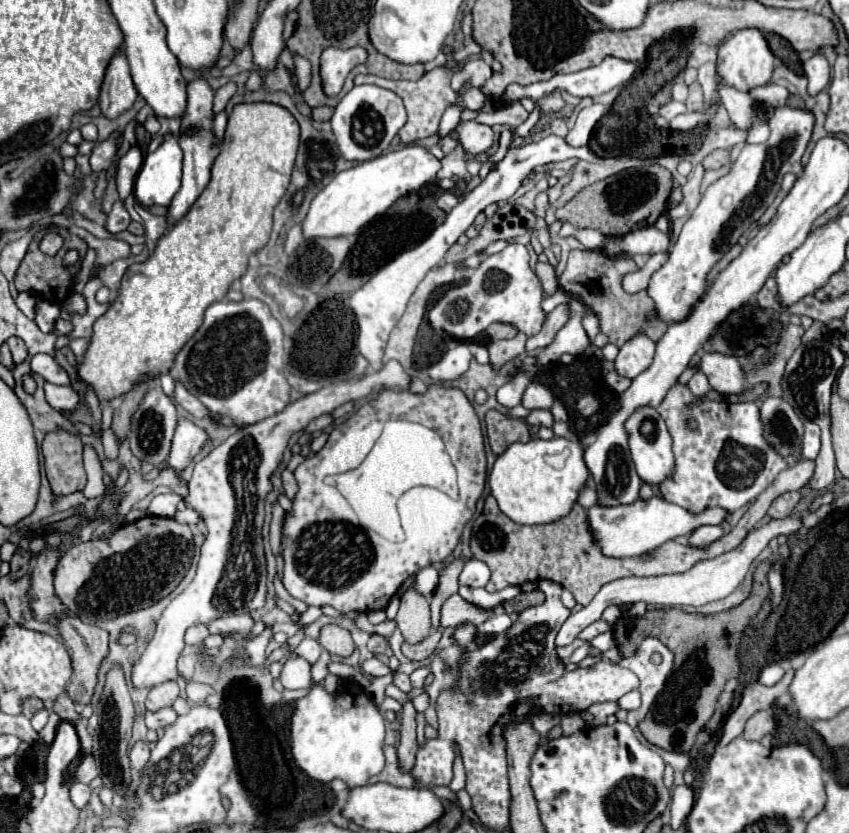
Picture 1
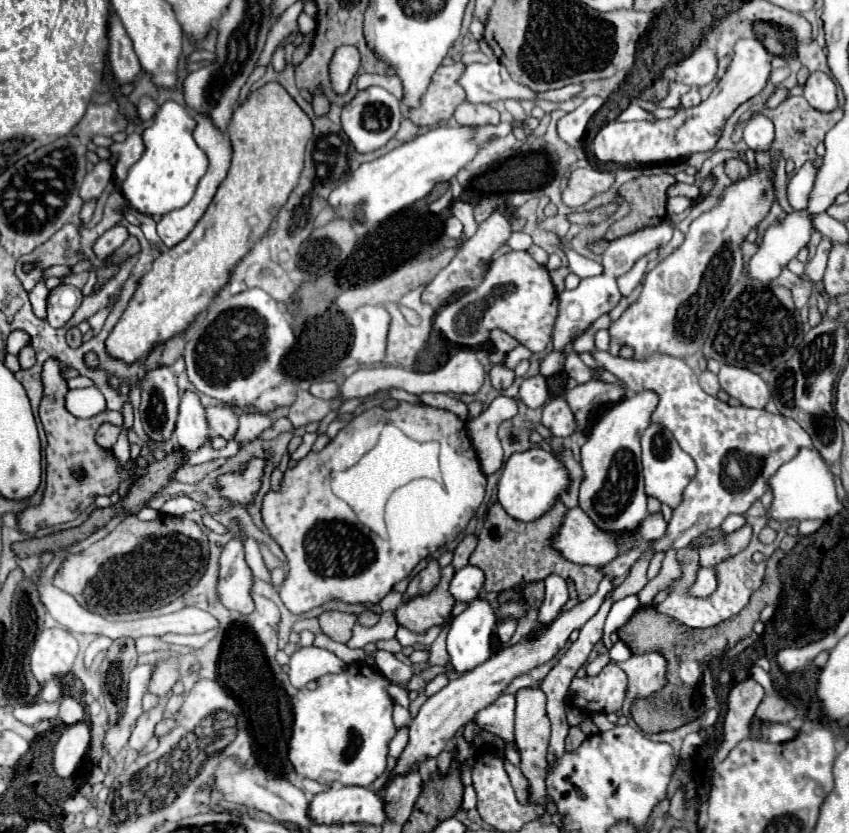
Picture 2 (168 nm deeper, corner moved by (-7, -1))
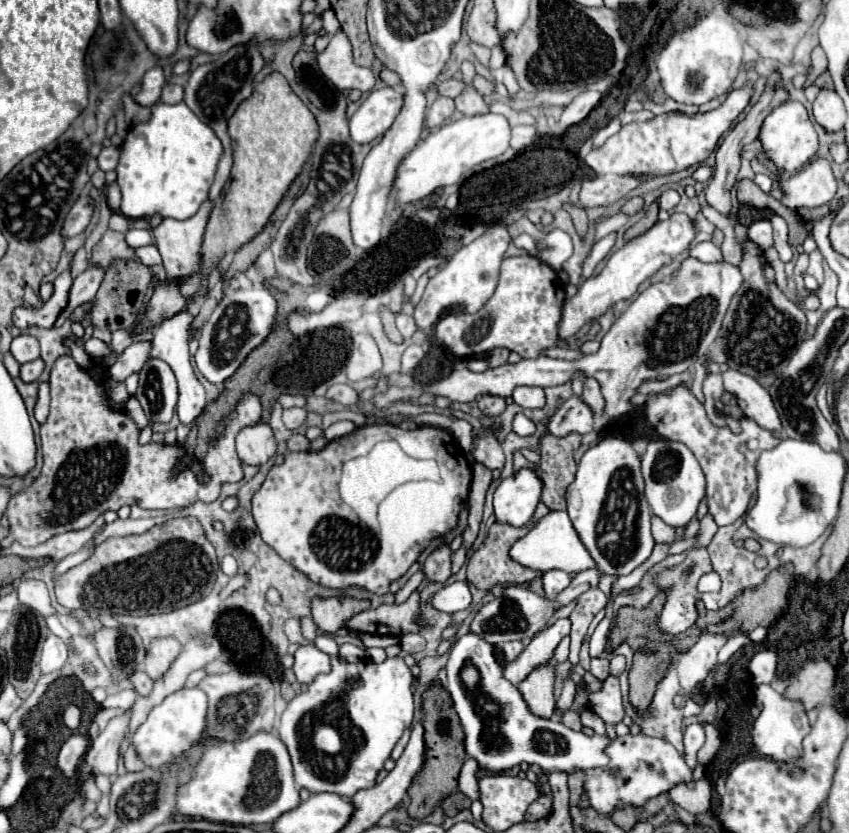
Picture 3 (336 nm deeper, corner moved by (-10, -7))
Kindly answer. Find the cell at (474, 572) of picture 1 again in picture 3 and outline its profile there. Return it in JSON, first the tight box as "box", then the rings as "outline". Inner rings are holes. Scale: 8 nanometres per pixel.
{"box":[429,581,471,613],"outline":[[[465,581],[445,585],[437,593],[433,593],[429,603],[431,603],[431,607],[435,607],[437,611],[443,611],[443,613],[455,613],[455,611],[467,609],[471,605],[469,585]]]}

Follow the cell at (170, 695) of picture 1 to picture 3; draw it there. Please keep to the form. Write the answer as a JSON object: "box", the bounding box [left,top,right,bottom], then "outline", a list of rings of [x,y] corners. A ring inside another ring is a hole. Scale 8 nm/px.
{"box":[145,637,181,679],"outline":[[[157,637],[151,641],[147,657],[145,657],[145,673],[151,679],[159,679],[169,665],[175,661],[175,657],[181,651],[181,643],[175,637]]]}

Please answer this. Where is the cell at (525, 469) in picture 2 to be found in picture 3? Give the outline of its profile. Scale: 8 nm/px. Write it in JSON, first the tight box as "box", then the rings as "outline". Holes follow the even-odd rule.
{"box":[493,469,541,527],"outline":[[[521,469],[503,479],[493,493],[493,509],[497,523],[523,527],[533,519],[541,499],[541,479],[535,469]]]}

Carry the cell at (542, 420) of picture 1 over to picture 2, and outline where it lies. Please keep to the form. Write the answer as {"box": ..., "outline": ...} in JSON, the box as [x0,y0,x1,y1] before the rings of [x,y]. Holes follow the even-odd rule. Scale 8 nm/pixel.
{"box":[542,397,576,437],"outline":[[[564,397],[552,399],[552,401],[548,401],[544,405],[542,425],[548,427],[552,431],[552,435],[556,435],[556,437],[568,437],[568,435],[572,435],[572,431],[576,429],[574,415],[572,415],[568,403],[564,401]]]}

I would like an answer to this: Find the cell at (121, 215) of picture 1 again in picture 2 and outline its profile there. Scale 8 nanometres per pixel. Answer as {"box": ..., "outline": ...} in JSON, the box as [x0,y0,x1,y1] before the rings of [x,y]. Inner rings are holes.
{"box":[94,225,128,259],"outline":[[[114,225],[112,229],[108,229],[94,245],[94,253],[102,259],[106,259],[110,253],[114,253],[124,241],[128,239],[128,229],[122,225]]]}

